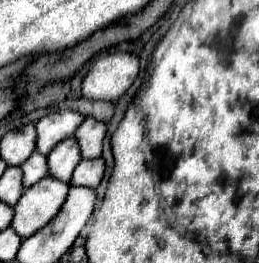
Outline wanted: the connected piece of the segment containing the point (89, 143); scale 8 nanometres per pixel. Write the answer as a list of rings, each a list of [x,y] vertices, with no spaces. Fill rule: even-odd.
[[[85,118],[79,130],[75,132],[75,138],[79,140],[83,158],[99,158],[103,150],[103,138],[107,134],[107,126],[95,118]]]

